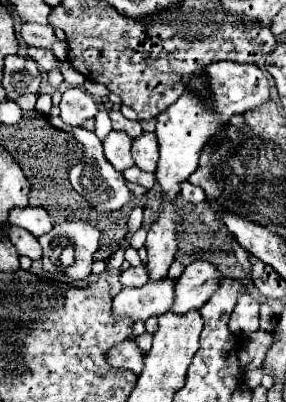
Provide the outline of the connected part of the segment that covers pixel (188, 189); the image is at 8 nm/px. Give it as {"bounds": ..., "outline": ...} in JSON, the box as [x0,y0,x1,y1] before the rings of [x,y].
{"bounds":[181,182,205,204],"outline":[[[181,182],[181,196],[191,204],[205,202],[205,192],[201,192],[201,188],[191,182]]]}

